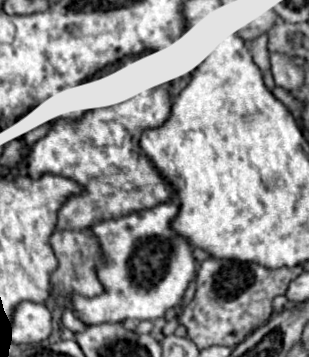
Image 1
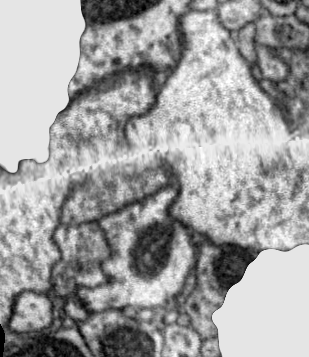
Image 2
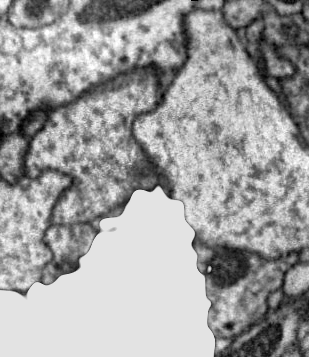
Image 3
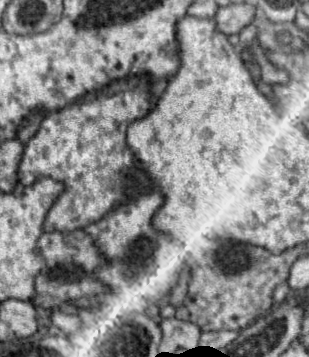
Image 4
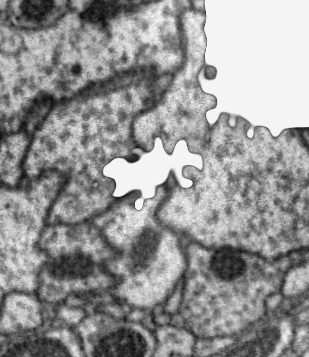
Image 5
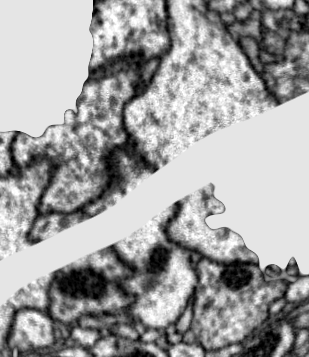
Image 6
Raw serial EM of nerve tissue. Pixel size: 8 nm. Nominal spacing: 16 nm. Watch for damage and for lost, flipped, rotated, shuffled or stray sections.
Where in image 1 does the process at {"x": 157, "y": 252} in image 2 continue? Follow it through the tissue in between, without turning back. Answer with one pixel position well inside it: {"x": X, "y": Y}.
{"x": 148, "y": 263}

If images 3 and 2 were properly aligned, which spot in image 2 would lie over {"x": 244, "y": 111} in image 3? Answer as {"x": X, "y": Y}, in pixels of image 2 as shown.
{"x": 237, "y": 113}

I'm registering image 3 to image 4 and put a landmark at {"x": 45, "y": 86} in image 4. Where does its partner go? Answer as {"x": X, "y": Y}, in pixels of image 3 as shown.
{"x": 51, "y": 79}

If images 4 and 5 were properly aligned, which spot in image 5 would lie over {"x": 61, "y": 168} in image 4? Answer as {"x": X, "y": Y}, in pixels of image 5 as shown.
{"x": 67, "y": 161}

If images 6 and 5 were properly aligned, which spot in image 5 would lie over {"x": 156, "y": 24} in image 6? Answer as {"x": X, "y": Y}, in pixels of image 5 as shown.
{"x": 168, "y": 42}

